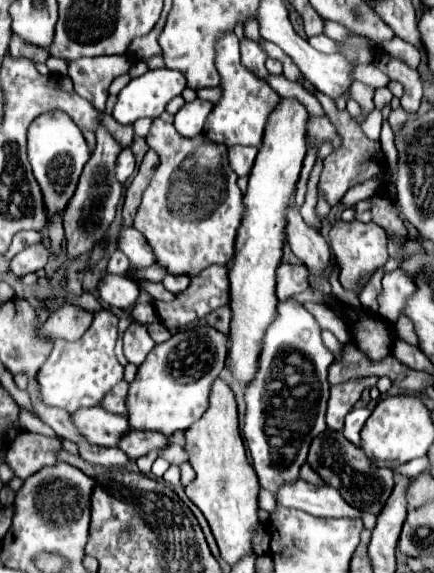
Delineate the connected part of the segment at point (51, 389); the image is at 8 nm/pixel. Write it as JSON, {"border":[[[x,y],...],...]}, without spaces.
{"border":[[[101,310],[95,314],[89,330],[75,342],[55,340],[55,348],[47,362],[39,370],[41,400],[47,406],[57,406],[69,414],[79,408],[99,406],[105,392],[111,390],[117,382],[123,380],[123,366],[115,358],[115,340],[117,340],[117,316],[111,310]]]}

